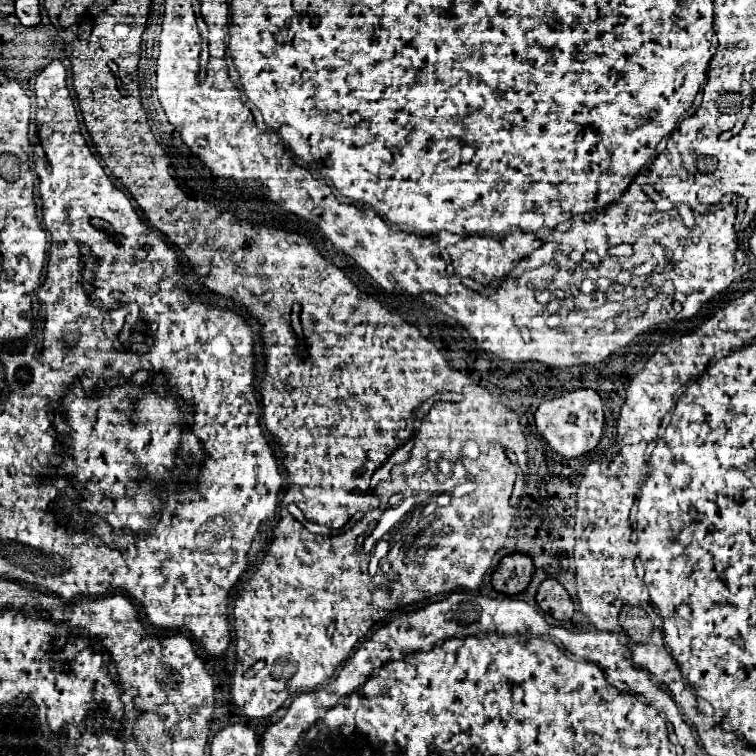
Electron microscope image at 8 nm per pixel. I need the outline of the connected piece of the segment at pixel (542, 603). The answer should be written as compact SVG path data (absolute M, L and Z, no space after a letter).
M548 578L540 584L536 602L546 614L550 614L556 620L570 620L574 614L574 606L572 606L568 592L564 590L564 586L558 580L552 580L552 578Z

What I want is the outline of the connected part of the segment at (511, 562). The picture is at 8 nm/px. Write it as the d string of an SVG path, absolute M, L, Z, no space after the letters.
M508 554L500 560L496 572L492 574L492 586L500 594L512 596L526 590L534 572L532 558L526 554Z

